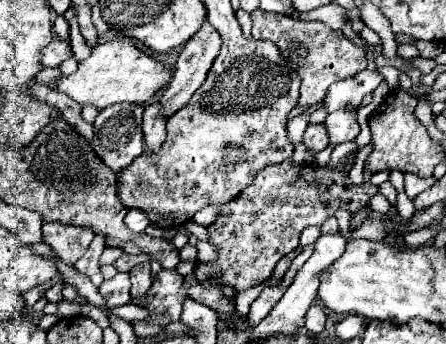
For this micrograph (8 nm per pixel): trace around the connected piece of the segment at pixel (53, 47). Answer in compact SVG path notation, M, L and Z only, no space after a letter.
M54 40L50 42L44 52L42 52L42 64L50 66L50 68L58 68L66 58L70 58L70 42L66 40Z

